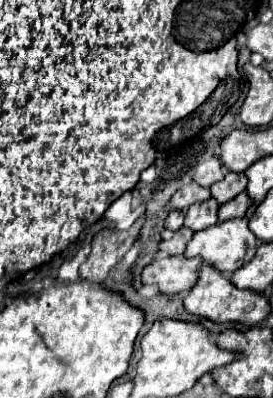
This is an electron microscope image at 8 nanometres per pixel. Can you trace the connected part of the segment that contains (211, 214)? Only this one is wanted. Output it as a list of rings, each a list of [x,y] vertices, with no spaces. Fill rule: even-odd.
[[[209,199],[207,203],[195,203],[187,211],[185,225],[191,227],[193,231],[201,231],[217,223],[217,213],[219,213],[219,203],[215,199]]]

